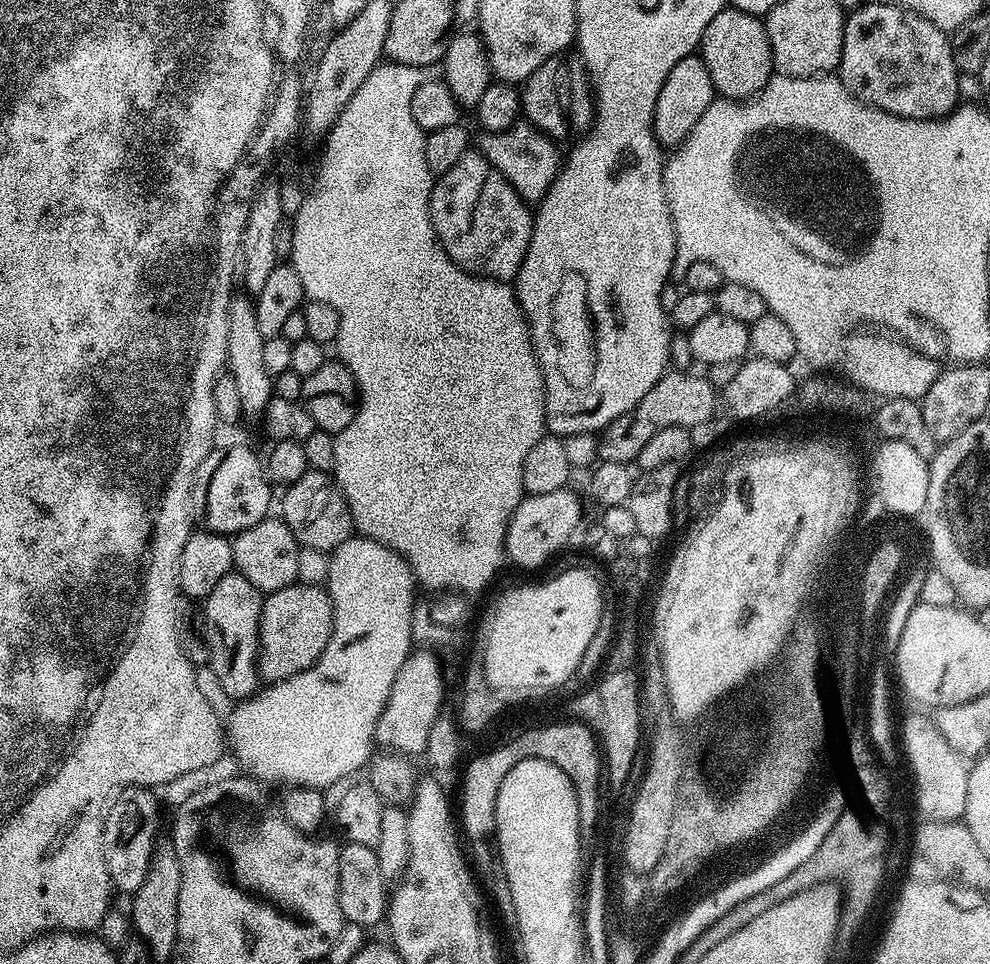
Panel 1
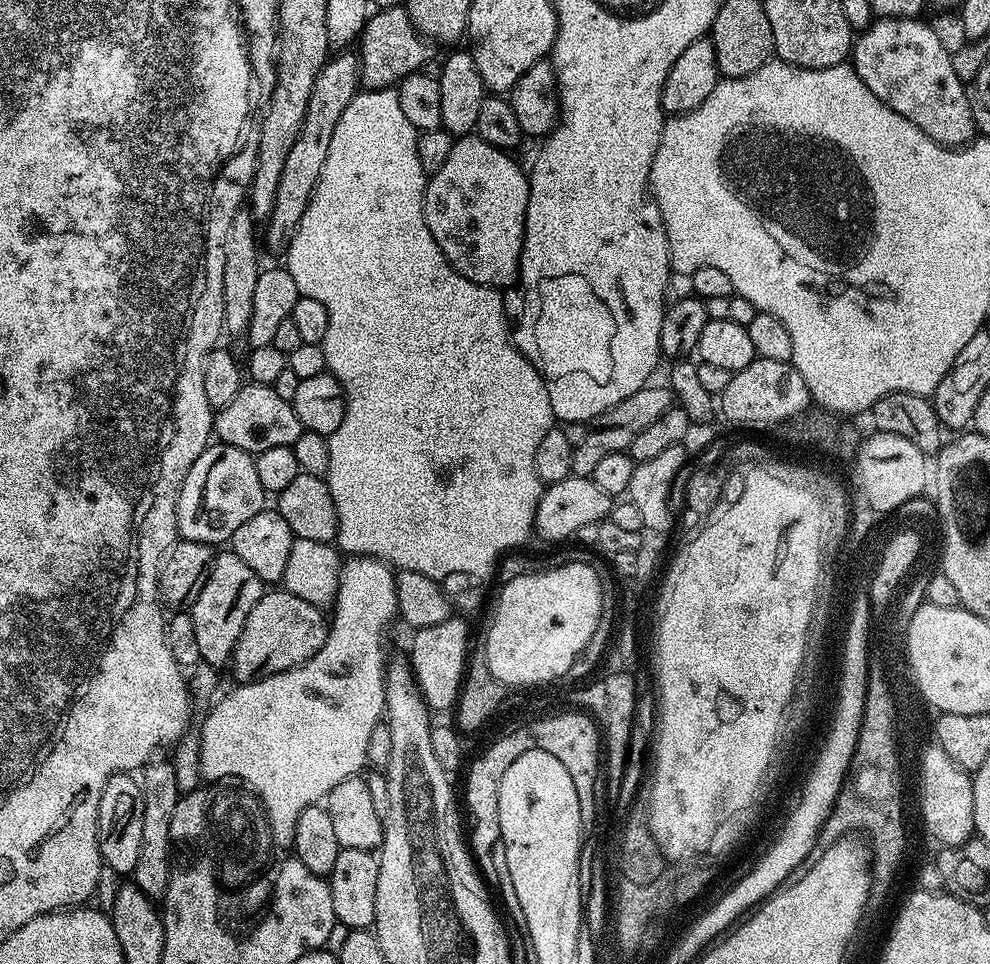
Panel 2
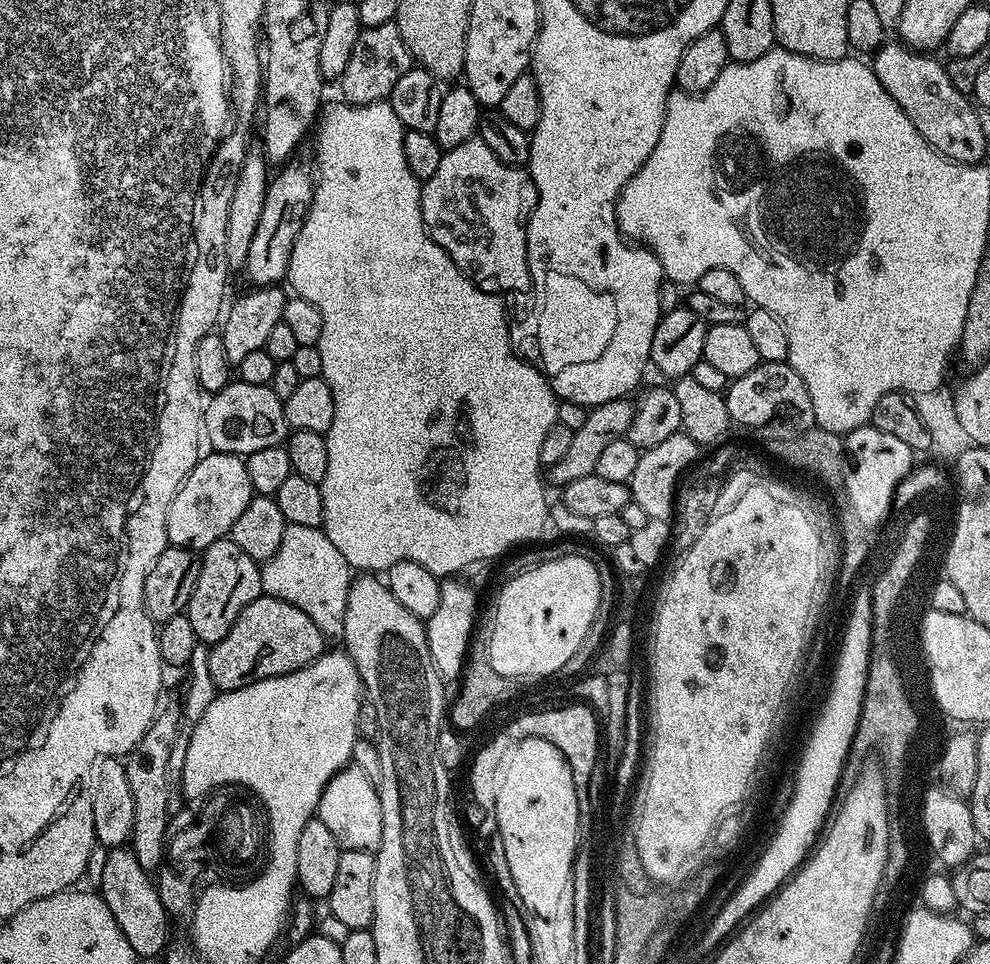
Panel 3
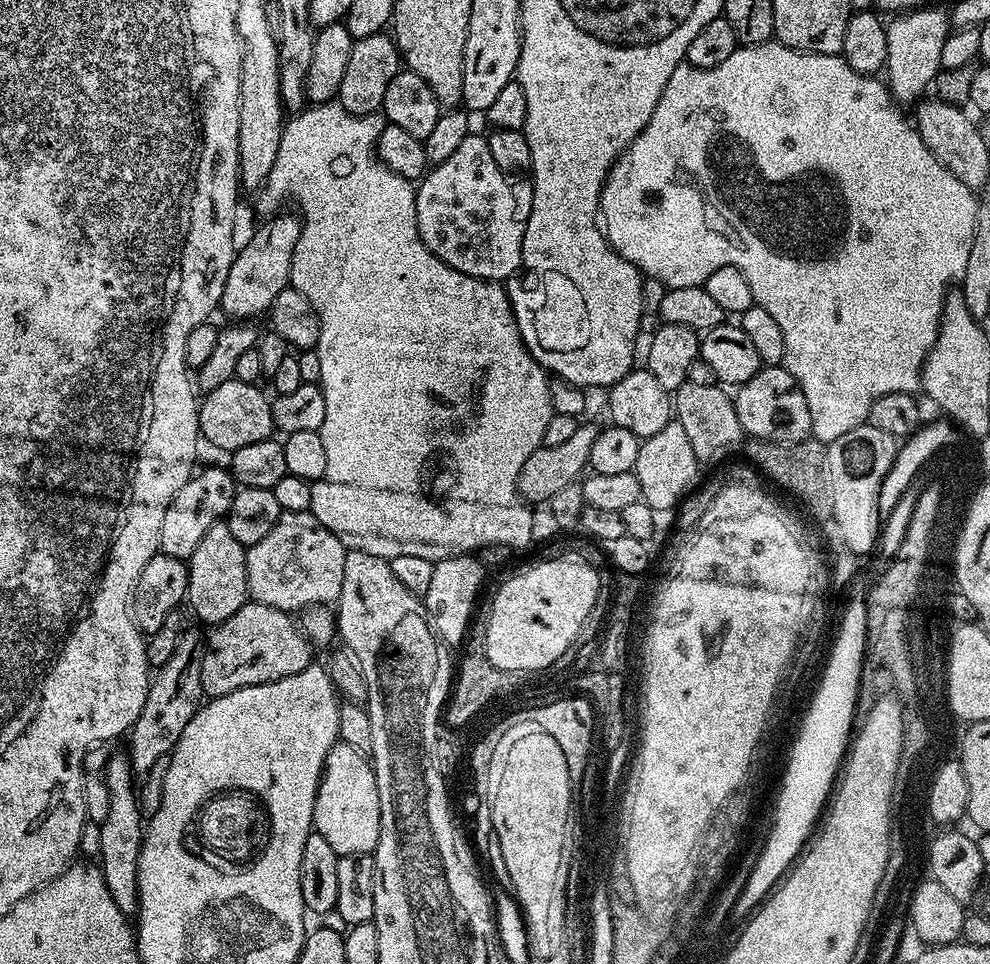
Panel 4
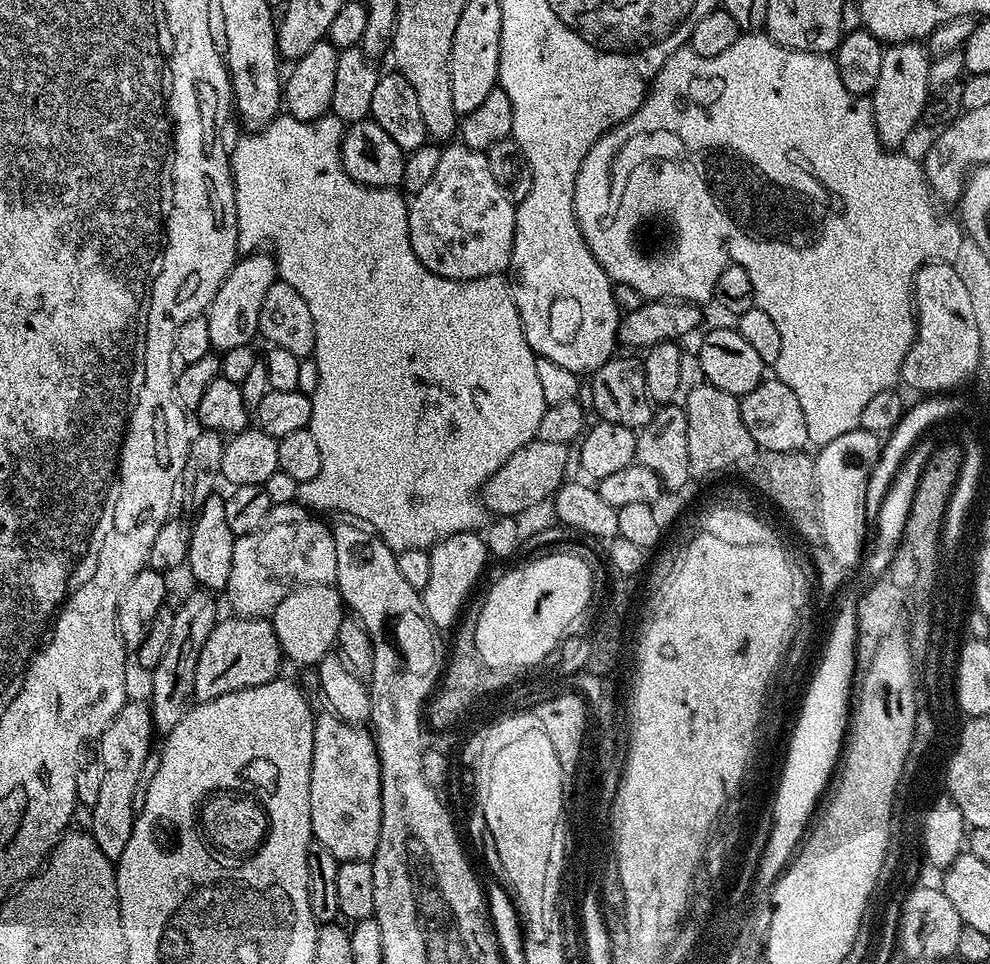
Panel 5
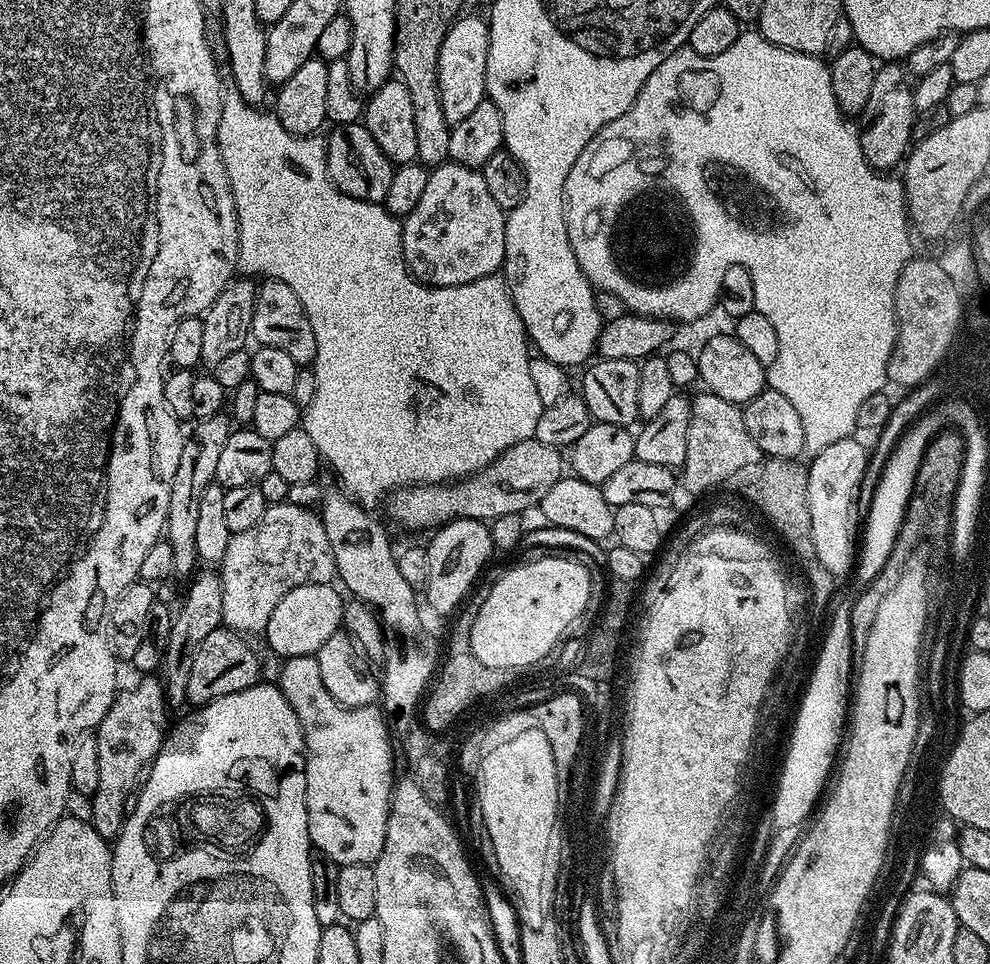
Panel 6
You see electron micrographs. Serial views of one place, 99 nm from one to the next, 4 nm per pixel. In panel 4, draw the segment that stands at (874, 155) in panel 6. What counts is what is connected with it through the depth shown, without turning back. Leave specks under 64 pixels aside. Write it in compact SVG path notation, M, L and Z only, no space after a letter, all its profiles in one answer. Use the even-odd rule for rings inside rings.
M925 5L923 8L911 9L905 13L897 15L887 23L887 62L885 64L886 73L888 72L887 87L892 93L893 99L897 103L903 102L917 103L926 93L925 90L933 85L935 78L941 71L942 46L946 42L950 31L950 16L947 11Z

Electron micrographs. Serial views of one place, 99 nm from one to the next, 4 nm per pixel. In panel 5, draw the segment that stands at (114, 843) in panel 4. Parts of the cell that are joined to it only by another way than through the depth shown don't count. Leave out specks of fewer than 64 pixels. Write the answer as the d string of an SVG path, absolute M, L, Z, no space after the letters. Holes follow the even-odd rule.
M129 702L98 738L100 748L95 749L95 754L102 770L102 783L98 789L98 802L90 810L90 835L98 842L98 850L102 850L102 854L106 854L106 858L113 862L118 861L126 850L126 844L130 842L130 834L134 830L138 793L142 788L140 775L143 774L144 763L148 760L148 746L152 742L153 732L149 705Z

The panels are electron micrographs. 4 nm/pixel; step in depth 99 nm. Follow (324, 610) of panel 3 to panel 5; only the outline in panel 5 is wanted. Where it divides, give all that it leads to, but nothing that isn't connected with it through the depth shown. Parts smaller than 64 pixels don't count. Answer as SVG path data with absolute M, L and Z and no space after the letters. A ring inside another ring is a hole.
M299 503L277 504L270 508L263 527L236 537L226 595L232 599L239 615L264 618L273 613L287 595L300 587L335 585L338 557L334 550L332 528L320 520L323 519L319 515Z

